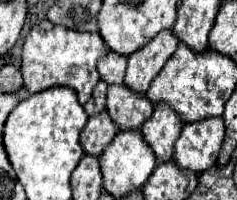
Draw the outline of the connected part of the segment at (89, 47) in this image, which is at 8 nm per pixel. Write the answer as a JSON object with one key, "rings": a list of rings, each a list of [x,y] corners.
{"rings":[[[43,19],[37,23],[25,43],[23,43],[23,59],[21,59],[21,73],[25,81],[27,93],[39,93],[55,85],[65,85],[77,91],[77,99],[81,105],[85,105],[99,83],[97,73],[97,61],[107,53],[101,35],[99,33],[79,33],[69,31],[61,25],[53,25],[51,21]]]}

